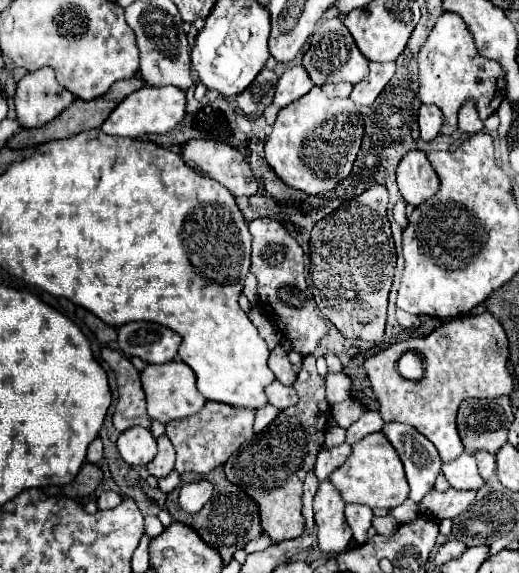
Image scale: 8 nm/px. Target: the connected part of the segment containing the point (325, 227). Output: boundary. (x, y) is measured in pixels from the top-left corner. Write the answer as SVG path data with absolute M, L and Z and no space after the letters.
M372 185L368 191L364 191L356 199L352 199L350 205L338 207L336 213L326 215L312 229L310 247L318 259L310 259L306 281L310 285L310 291L314 295L318 309L324 313L326 319L330 319L334 323L334 327L346 339L356 337L356 339L370 341L370 343L380 343L384 337L388 293L390 293L392 277L394 277L394 269L396 269L396 247L394 247L388 217L386 217L386 205L388 205L386 187Z

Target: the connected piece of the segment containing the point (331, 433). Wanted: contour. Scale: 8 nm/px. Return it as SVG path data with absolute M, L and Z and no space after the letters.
M330 426L325 433L324 446L332 448L344 443L346 430L339 426Z

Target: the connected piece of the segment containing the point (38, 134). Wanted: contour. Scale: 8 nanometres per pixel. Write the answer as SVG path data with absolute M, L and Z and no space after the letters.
M134 75L126 81L116 81L112 85L112 89L108 89L102 97L96 97L92 101L82 101L82 99L76 99L68 109L64 109L54 121L38 127L38 129L22 129L18 135L14 135L8 145L16 149L16 145L40 145L40 143L46 143L46 141L54 141L54 139L66 139L66 137L72 137L72 135L78 135L82 131L88 131L88 129L96 129L104 123L104 119L114 111L114 107L118 107L118 103L122 99L126 99L132 91L140 89L144 85L142 77L140 75Z

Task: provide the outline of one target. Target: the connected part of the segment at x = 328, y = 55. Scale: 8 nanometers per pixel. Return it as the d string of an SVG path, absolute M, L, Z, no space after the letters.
M338 17L326 19L320 25L320 29L310 37L310 47L302 55L302 67L308 71L314 85L324 85L328 81L330 83L338 83L338 81L358 83L368 73L366 57L362 57L362 53L358 53L358 47L354 45L350 31L344 27L344 23Z

